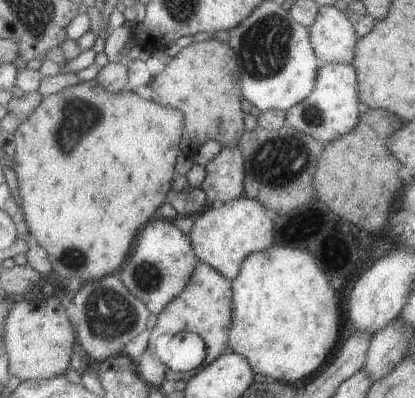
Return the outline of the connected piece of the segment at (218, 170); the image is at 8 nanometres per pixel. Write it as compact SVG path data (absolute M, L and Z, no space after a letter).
M240 146L222 147L222 151L206 164L202 190L208 205L226 204L244 196L245 161Z

